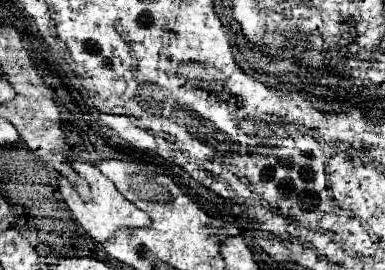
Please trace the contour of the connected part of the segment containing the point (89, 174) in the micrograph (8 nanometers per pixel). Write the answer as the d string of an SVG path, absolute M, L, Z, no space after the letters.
M76 159L76 161L72 163L72 167L74 167L74 171L76 171L80 177L84 177L84 179L88 181L88 185L90 185L90 199L84 201L84 199L78 195L78 191L68 183L66 177L60 177L58 189L60 189L60 193L62 193L62 197L64 197L66 205L68 205L68 209L72 211L74 219L76 219L84 229L88 229L88 233L90 233L96 241L104 243L108 237L112 237L114 231L124 229L124 227L148 227L148 225L152 223L150 217L148 217L144 211L140 211L138 207L134 207L130 201L126 201L126 199L120 195L120 191L114 187L114 183L112 183L108 177L104 177L94 165Z

